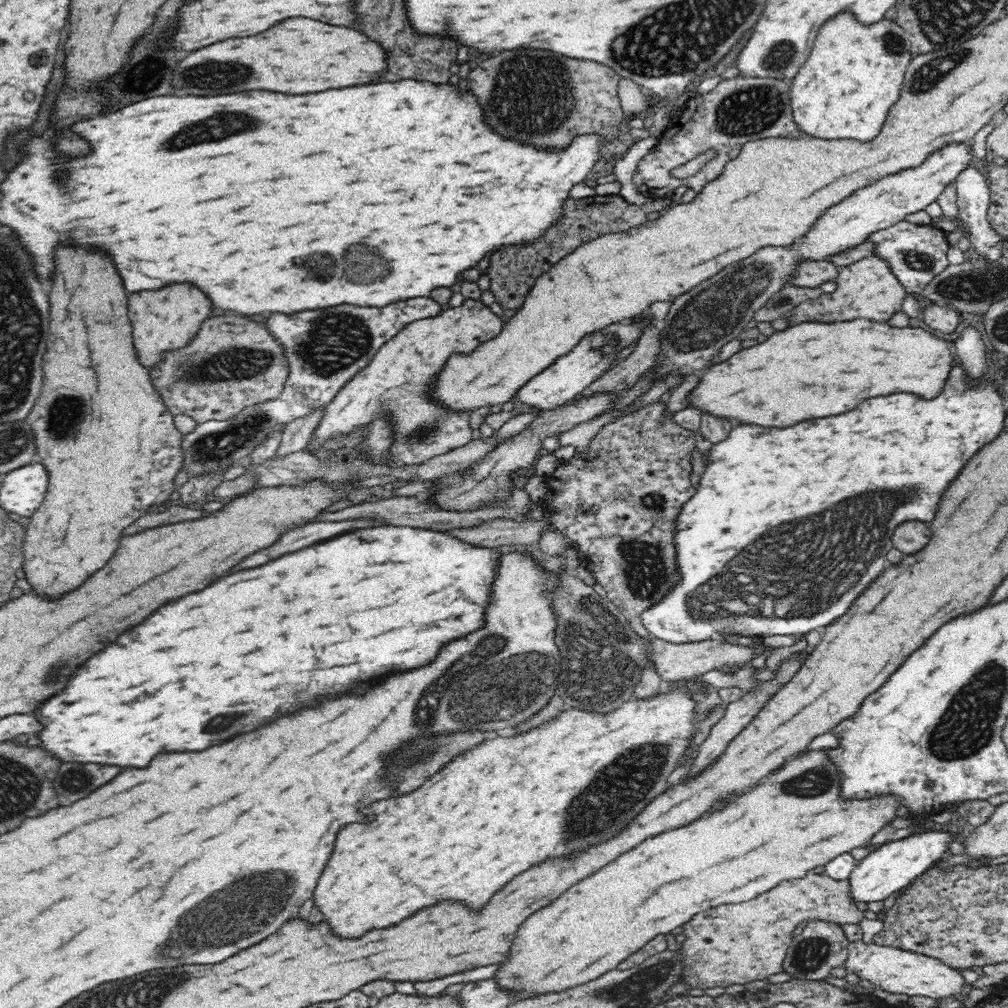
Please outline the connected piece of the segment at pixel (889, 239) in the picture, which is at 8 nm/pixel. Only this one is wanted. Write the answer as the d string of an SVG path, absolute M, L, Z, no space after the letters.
M904 219L894 226L873 232L867 241L873 242L875 246L873 256L888 262L890 271L900 280L907 294L922 292L932 282L934 276L950 266L947 254L950 244L946 232L932 224L916 225Z

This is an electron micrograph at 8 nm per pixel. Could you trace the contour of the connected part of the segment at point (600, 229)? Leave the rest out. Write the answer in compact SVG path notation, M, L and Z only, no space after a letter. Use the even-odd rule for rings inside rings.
M596 194L580 200L568 198L562 204L562 210L564 210L562 216L554 224L551 224L541 237L534 239L532 243L522 244L522 246L500 248L492 254L490 268L488 268L491 281L489 291L494 294L495 302L500 303L504 309L512 308L512 310L519 311L524 298L528 296L528 292L532 290L536 280L544 275L544 272L548 272L554 264L558 264L560 258L569 256L578 245L605 233L624 232L648 221L646 214L667 210L674 204L670 196L666 196L666 198L647 196L646 202L641 205L632 205L619 194L606 196Z

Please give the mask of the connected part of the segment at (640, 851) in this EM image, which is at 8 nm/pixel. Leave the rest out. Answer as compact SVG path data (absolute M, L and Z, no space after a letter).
M822 749L810 750L810 752L806 752L806 754L798 756L798 758L789 758L786 766L782 766L776 774L771 773L757 785L751 787L750 790L738 795L726 808L708 814L708 818L700 817L700 820L692 822L690 826L668 830L664 834L658 834L656 838L652 837L644 840L644 842L640 842L632 852L622 854L612 864L608 864L608 866L600 868L598 872L594 872L592 876L588 876L588 880L582 880L580 884L572 886L568 892L564 892L564 896L560 896L558 900L554 900L548 908L542 908L540 912L536 912L534 916L530 916L522 924L520 932L516 932L516 940L514 940L512 950L510 950L510 960L506 964L502 964L502 968L499 968L498 974L494 976L496 983L502 989L510 991L516 1000L535 997L544 993L558 992L558 990L566 990L566 988L578 986L582 982L594 980L594 978L602 976L604 972L616 968L626 956L634 954L640 946L644 946L646 942L650 942L654 936L666 934L666 932L670 932L670 930L686 924L698 912L704 912L704 910L722 904L738 904L752 900L759 894L762 894L762 892L766 892L774 888L777 884L780 884L780 882L784 882L784 880L803 878L809 871L816 868L816 866L824 866L830 860L834 860L836 856L846 854L846 852L852 852L854 848L860 848L860 846L865 847L870 843L874 834L880 832L885 825L888 825L896 817L896 811L901 806L901 799L896 795L886 795L880 796L880 798L870 798L870 800L856 800L856 798L842 800L840 798L840 772L838 772L838 768L834 766L834 762L828 756L825 750Z

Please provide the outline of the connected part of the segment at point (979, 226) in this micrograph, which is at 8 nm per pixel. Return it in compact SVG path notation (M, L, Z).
M975 162L966 166L962 172L956 177L955 188L957 189L957 206L959 208L959 218L963 221L965 227L970 232L969 241L971 247L974 248L980 259L996 262L1002 257L1002 241L1004 237L998 235L990 226L988 220L988 209L991 201L991 190L986 185L986 179L978 171L979 165Z

